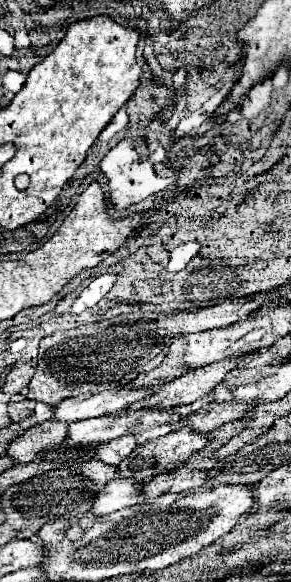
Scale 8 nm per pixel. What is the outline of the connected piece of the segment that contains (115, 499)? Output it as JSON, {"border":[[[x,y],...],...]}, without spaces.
{"border":[[[135,478],[113,480],[111,484],[105,486],[105,490],[97,494],[89,512],[97,516],[105,516],[115,510],[123,510],[133,504],[139,504],[143,500],[141,490],[143,490],[143,480],[135,480]]]}

